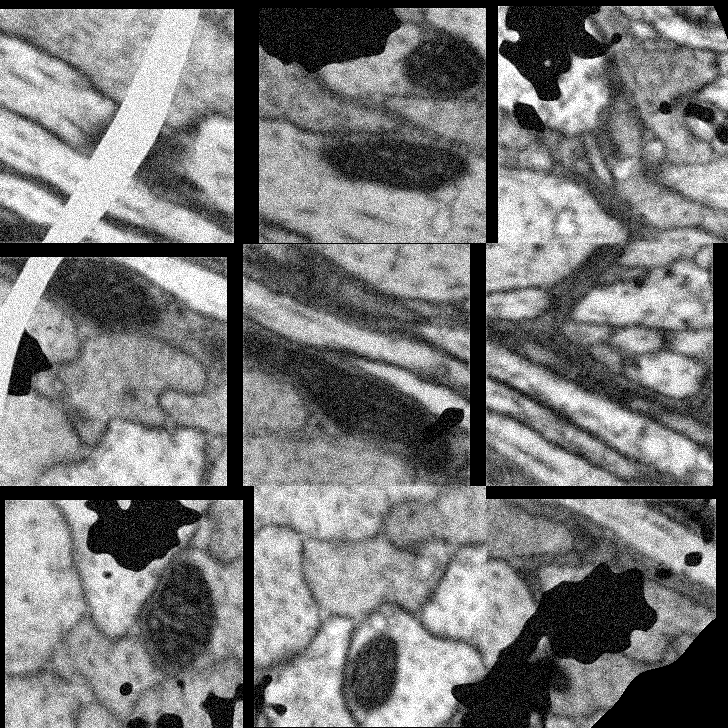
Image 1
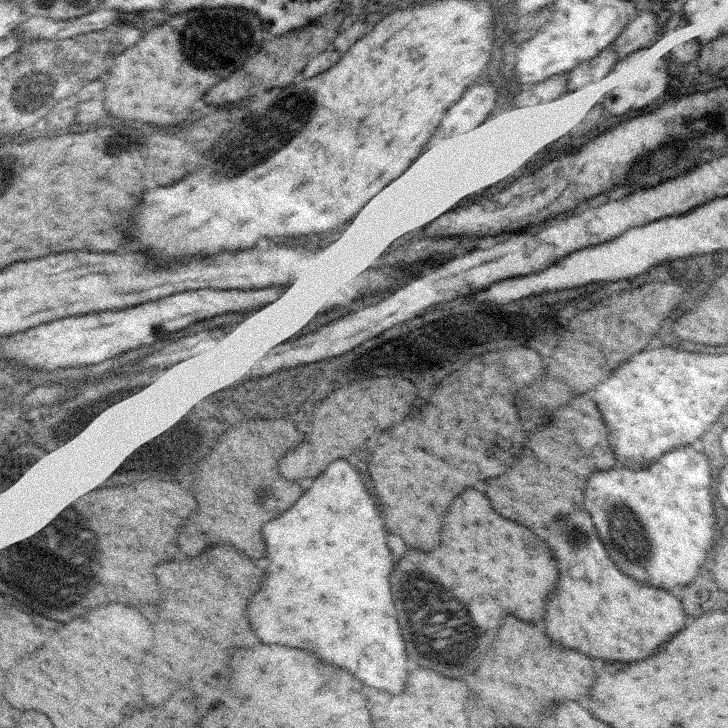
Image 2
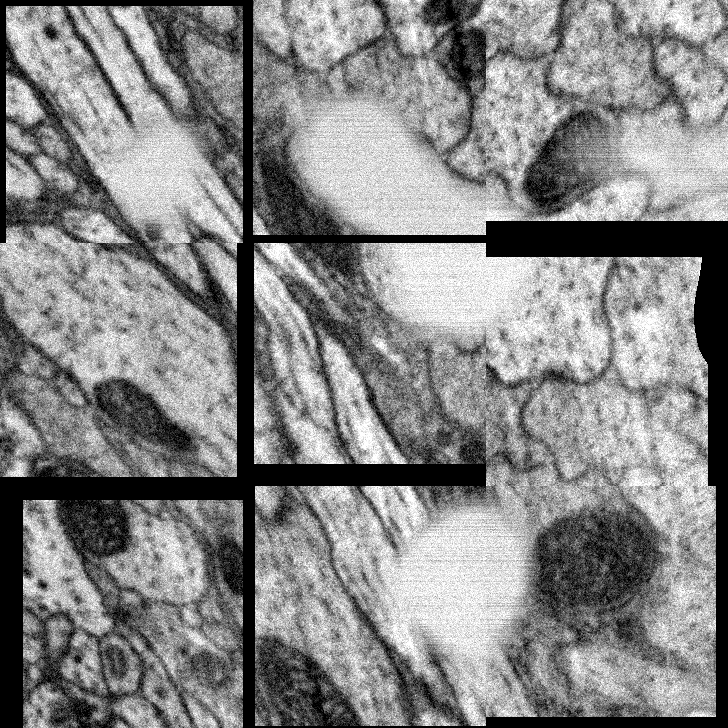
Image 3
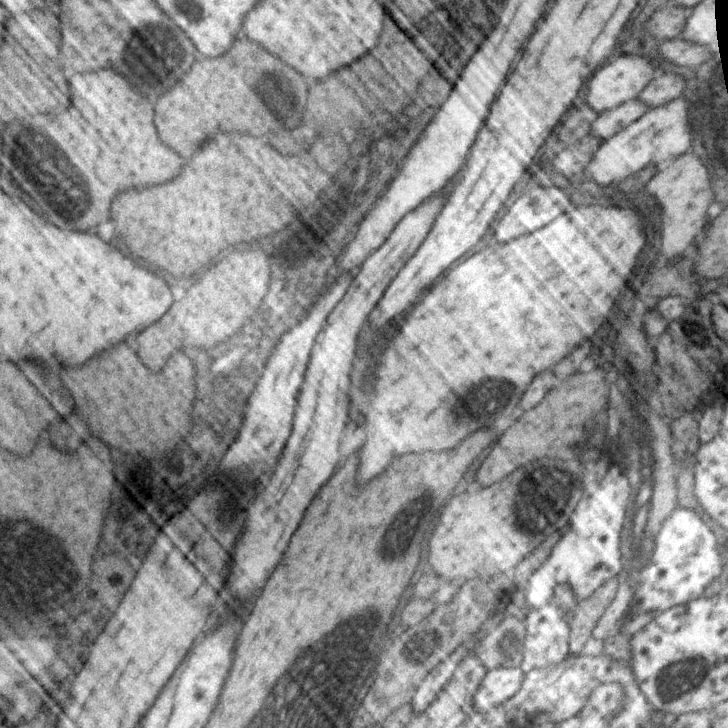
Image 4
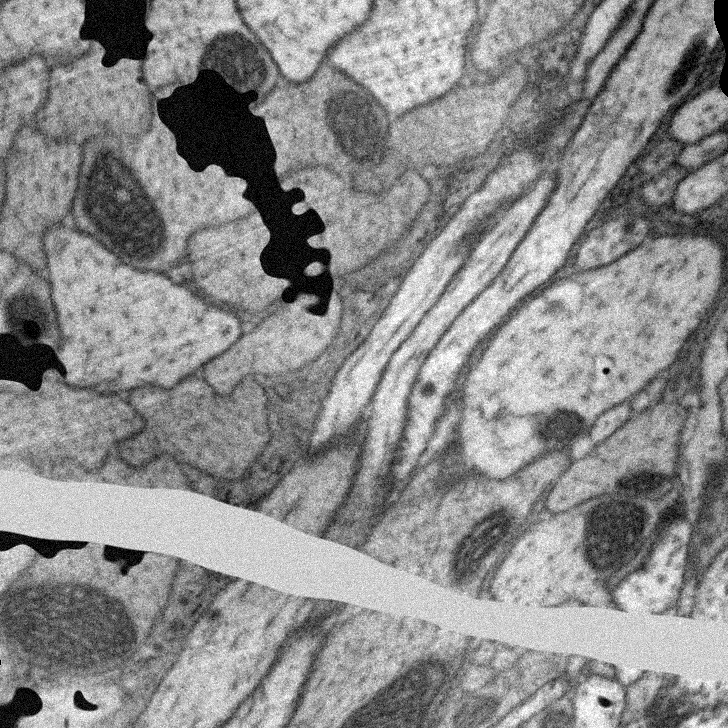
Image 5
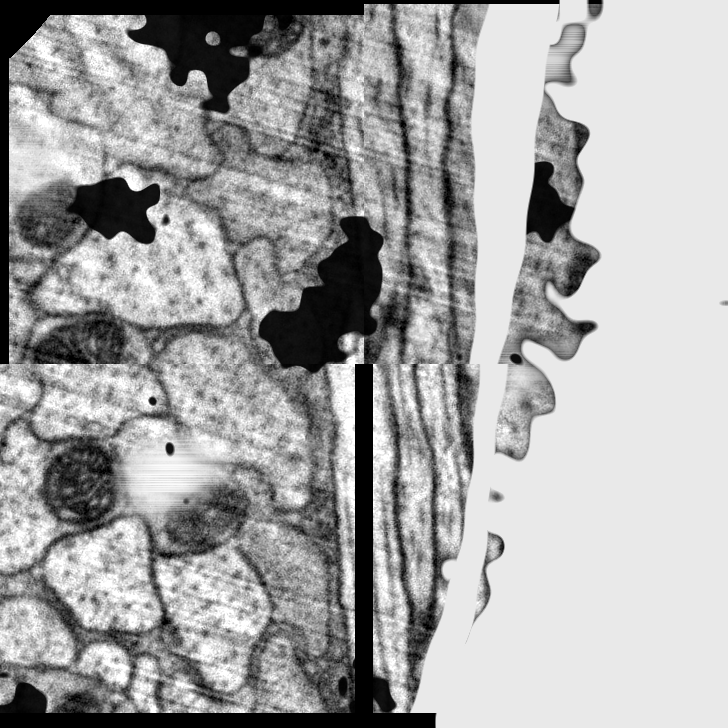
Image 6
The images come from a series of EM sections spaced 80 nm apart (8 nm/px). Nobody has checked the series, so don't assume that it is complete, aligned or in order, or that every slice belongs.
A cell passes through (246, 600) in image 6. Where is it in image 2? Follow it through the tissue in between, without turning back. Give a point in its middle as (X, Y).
(666, 395)

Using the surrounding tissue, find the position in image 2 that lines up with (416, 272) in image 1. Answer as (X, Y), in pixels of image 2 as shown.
(358, 187)

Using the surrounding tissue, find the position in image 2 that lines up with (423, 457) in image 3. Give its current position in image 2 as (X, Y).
(156, 356)

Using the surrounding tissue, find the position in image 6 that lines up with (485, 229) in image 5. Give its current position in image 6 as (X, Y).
(392, 506)

